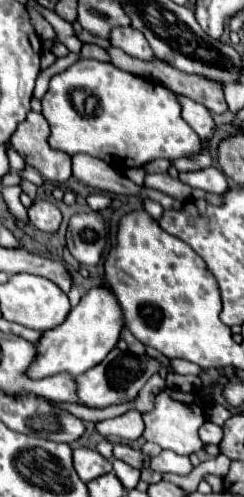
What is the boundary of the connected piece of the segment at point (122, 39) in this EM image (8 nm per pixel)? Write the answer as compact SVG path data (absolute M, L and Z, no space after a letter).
M115 27L111 31L109 41L113 47L123 49L129 57L135 57L141 61L155 61L155 55L141 31L135 31L131 27Z

